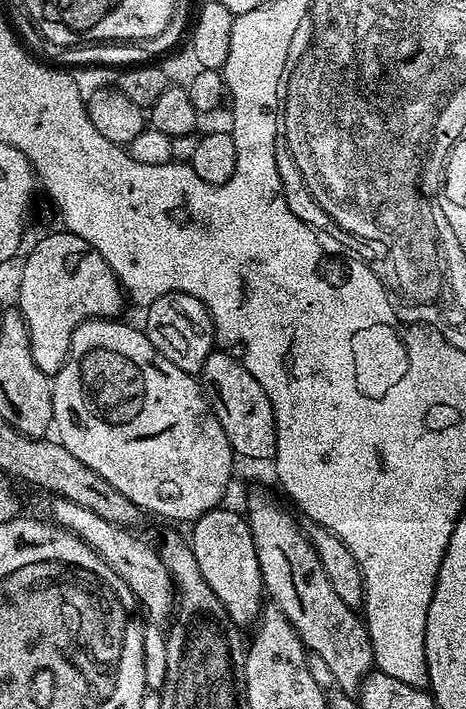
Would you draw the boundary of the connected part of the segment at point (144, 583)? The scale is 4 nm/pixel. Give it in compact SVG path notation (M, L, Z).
M59 498L51 502L53 503L51 519L67 532L80 536L82 542L89 544L108 563L110 570L114 570L114 574L118 574L118 578L122 578L122 582L130 586L143 615L145 617L148 615L153 625L163 625L174 612L174 585L172 576L166 570L157 549L153 545L151 548L146 541L139 540L135 536L137 534L135 531L120 528L114 522L106 522L106 518L98 518L98 514L78 506L78 502Z

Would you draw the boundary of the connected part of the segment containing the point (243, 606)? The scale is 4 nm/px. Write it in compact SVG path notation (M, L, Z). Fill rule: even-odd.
M227 506L211 508L191 525L190 543L194 558L198 558L198 570L206 578L206 586L218 594L218 602L226 606L226 614L238 626L255 625L266 604L262 566L258 566L258 550L254 550L254 538L243 515L231 512Z

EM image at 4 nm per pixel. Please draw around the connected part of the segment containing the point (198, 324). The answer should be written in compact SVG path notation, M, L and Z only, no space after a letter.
M181 292L162 294L154 303L147 305L142 330L150 338L154 350L162 358L170 358L178 370L199 374L206 358L216 344L216 328L208 313L208 307L198 298Z

